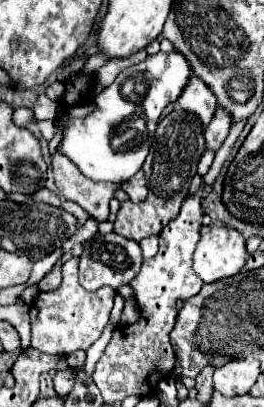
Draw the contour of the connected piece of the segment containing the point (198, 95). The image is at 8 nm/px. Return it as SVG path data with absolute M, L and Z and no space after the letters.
M191 78L187 90L183 90L177 102L181 104L183 110L191 110L201 120L203 128L207 128L207 122L213 120L217 110L215 94L209 90L209 86L201 78Z

